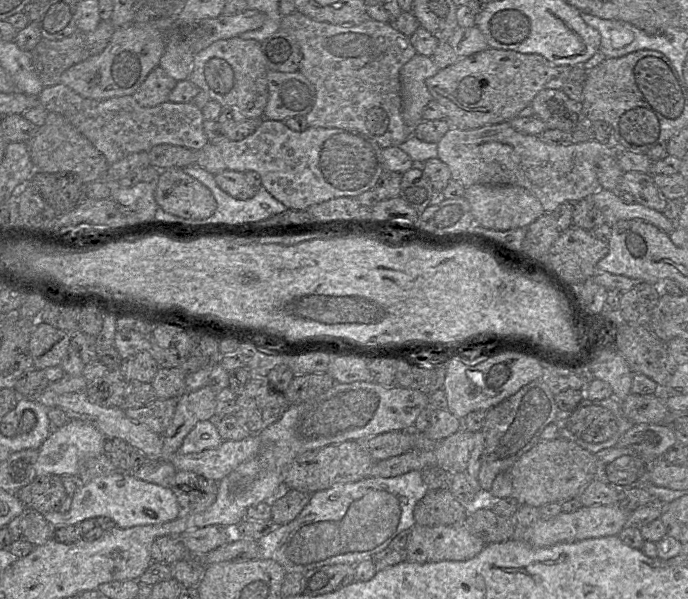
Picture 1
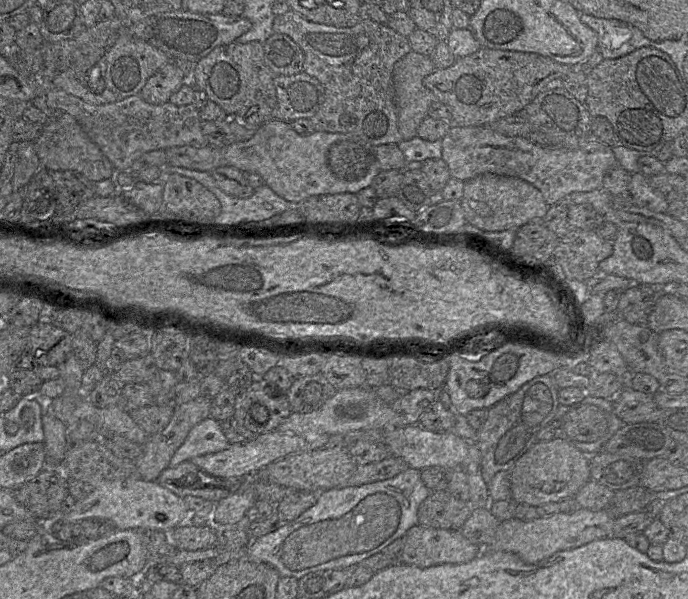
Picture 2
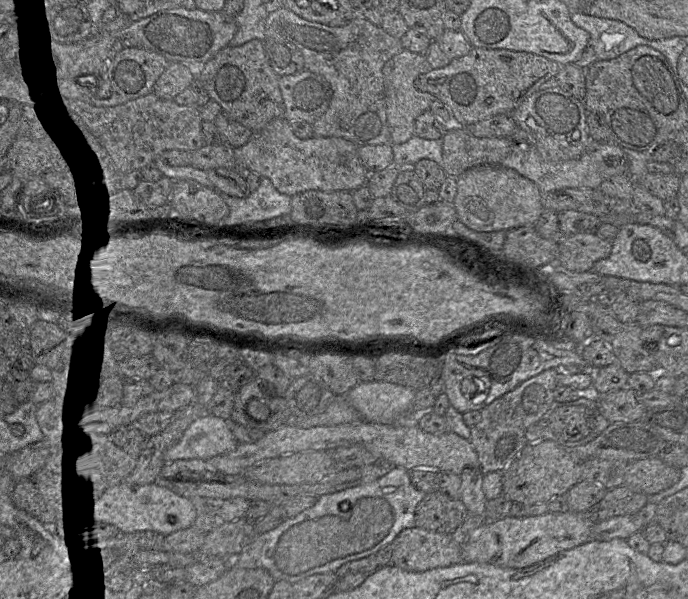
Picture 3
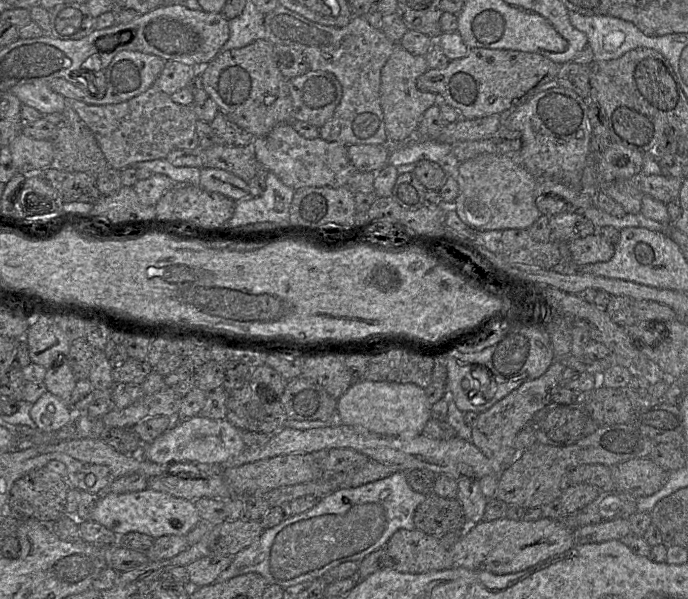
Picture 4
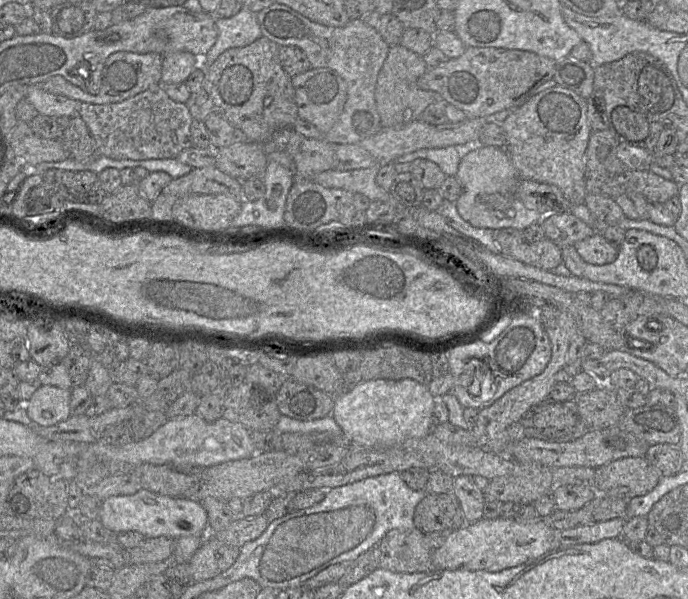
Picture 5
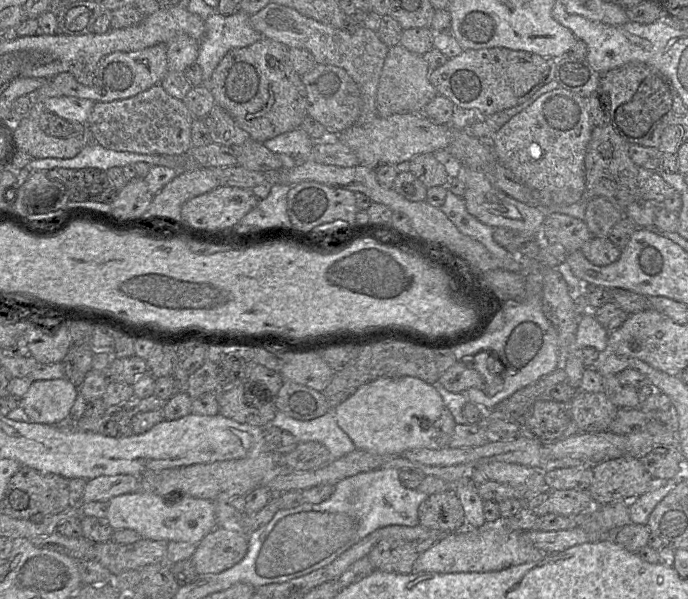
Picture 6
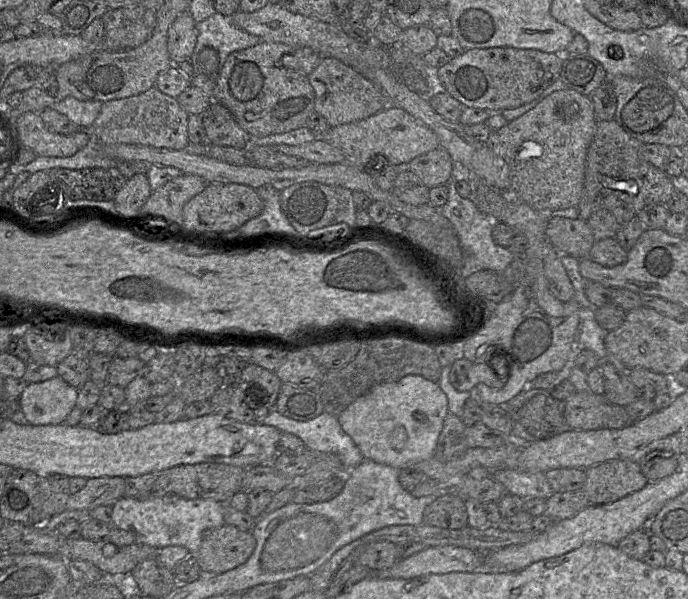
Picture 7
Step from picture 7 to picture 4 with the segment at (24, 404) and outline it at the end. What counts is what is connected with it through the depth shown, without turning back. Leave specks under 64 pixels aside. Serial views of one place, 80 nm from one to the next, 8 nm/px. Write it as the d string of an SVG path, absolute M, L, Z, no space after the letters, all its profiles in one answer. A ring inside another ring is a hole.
M46 391L33 403L30 416L38 429L44 432L58 431L68 425L75 413L69 404L49 391Z

